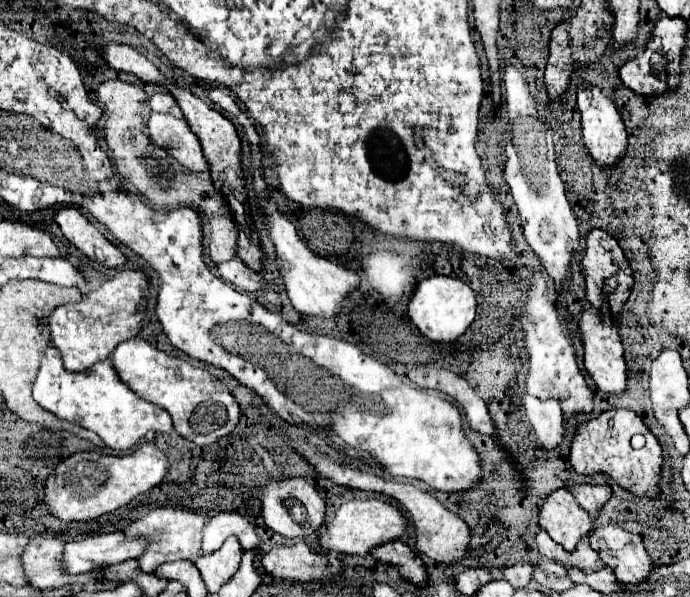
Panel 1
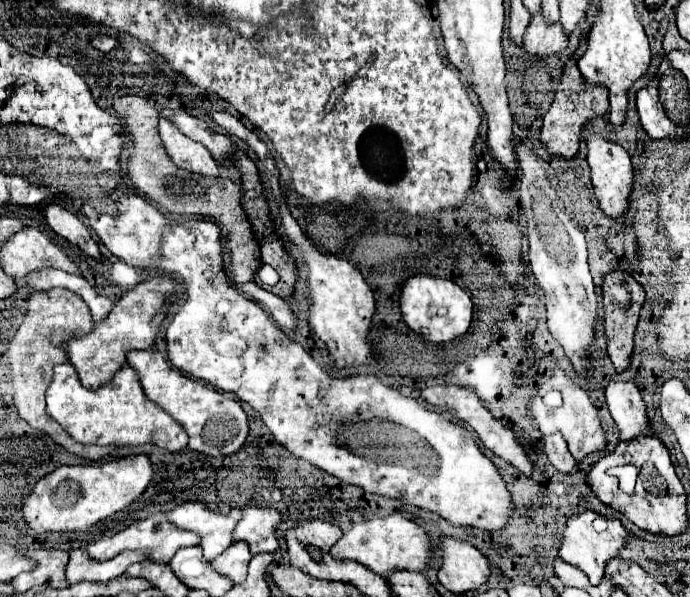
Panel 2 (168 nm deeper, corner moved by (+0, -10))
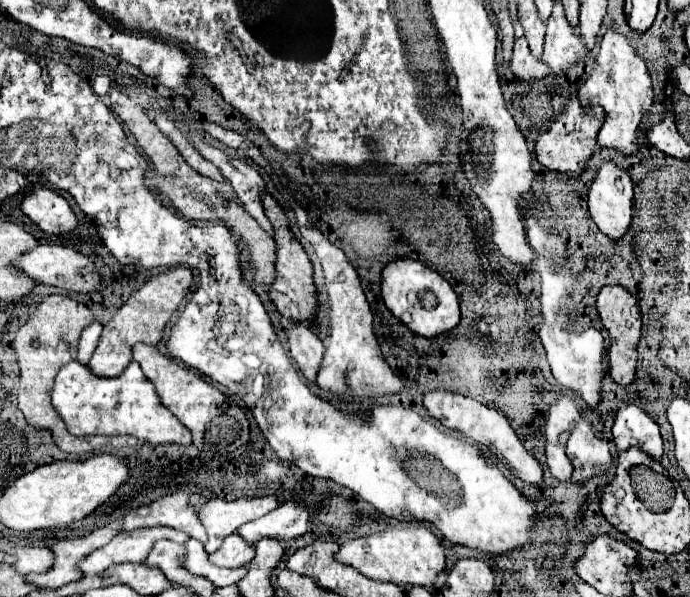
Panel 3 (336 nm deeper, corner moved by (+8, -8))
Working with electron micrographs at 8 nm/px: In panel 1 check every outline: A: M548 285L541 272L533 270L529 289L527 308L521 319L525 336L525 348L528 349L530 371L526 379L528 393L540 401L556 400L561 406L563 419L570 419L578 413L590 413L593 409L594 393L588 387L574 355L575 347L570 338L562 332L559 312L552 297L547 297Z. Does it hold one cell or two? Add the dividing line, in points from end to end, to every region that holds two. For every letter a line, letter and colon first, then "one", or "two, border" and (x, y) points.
A: one

